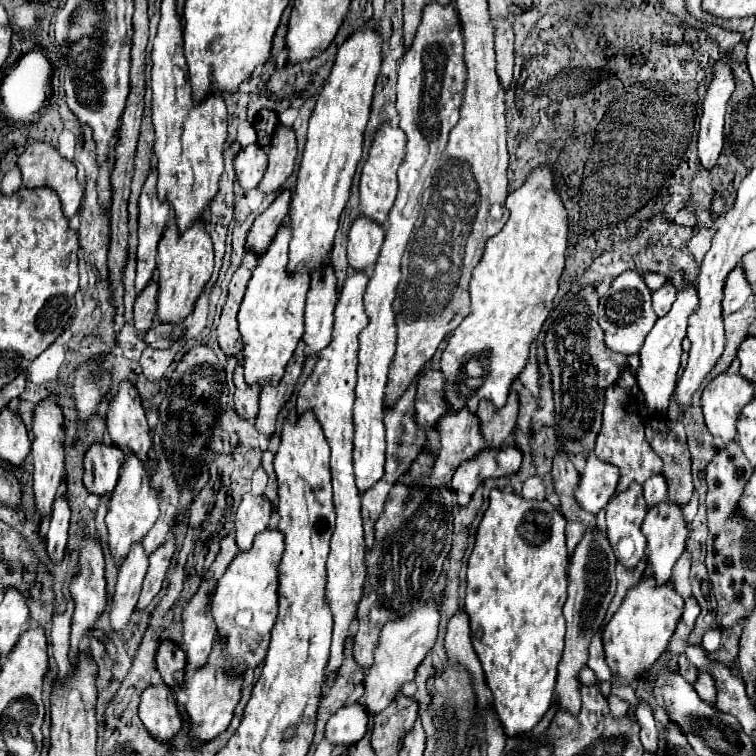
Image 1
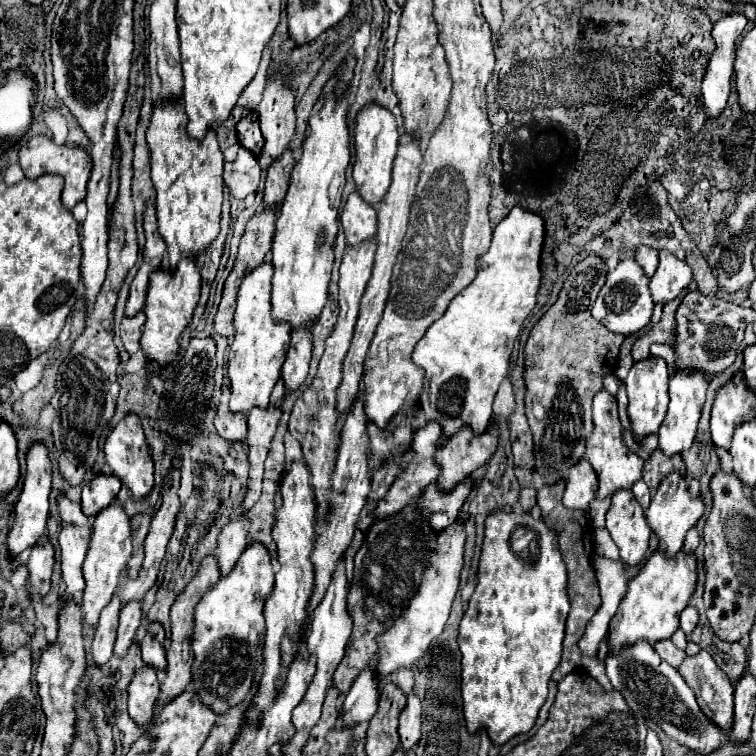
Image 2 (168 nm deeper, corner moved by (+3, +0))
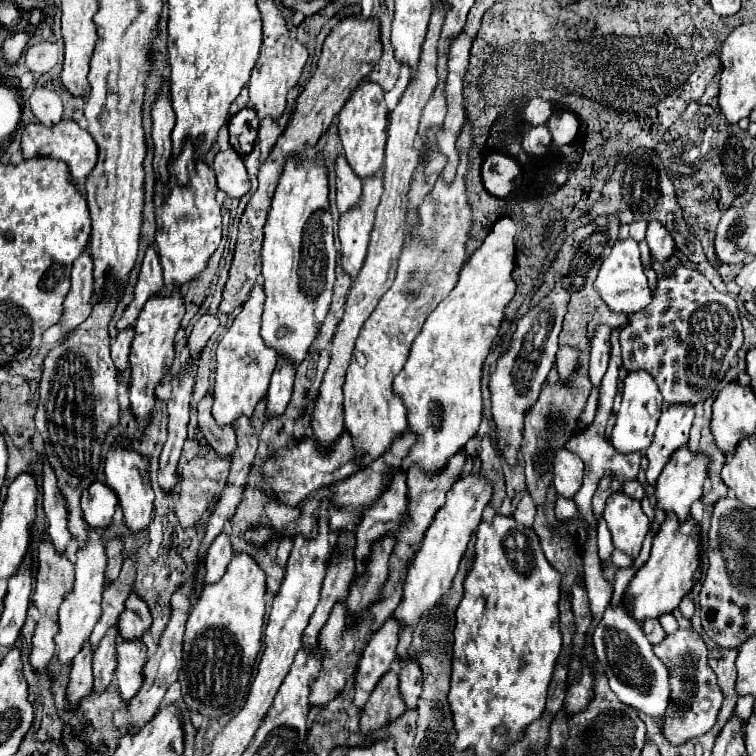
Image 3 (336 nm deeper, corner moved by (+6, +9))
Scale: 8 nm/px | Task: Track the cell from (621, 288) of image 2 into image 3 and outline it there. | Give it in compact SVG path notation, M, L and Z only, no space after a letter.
M625 239L625 241L617 241L611 249L611 255L603 261L601 271L595 279L595 291L599 293L599 297L607 303L607 307L615 313L637 313L641 309L645 309L651 303L651 291L647 285L647 277L641 265L641 257L639 257L639 247L633 239Z

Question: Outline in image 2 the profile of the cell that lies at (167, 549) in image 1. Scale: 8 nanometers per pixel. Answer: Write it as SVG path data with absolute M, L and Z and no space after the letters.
M130 602L120 610L120 624L118 624L118 636L116 636L118 640L114 644L114 654L118 658L124 658L128 648L134 642L136 630L140 626L140 606L142 602Z

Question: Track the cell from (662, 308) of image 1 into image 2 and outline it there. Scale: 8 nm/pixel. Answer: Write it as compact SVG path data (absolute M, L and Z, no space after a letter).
M658 252L658 268L650 278L654 302L674 300L692 280L692 270L684 260L676 260L670 252Z

